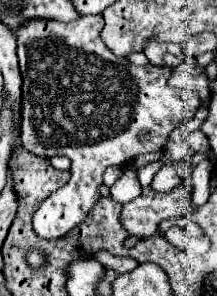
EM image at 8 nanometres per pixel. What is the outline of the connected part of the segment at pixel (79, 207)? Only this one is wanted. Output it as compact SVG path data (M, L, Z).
M81 16L75 22L55 22L55 20L31 20L29 24L23 24L17 30L17 56L19 56L19 70L21 70L21 78L23 78L23 86L21 86L21 136L19 142L25 150L29 150L31 154L43 156L43 158L51 158L51 156L67 156L71 160L71 182L63 188L53 192L35 212L33 216L33 230L37 232L37 236L47 238L47 240L59 240L63 236L67 236L69 230L73 230L79 222L83 222L87 218L87 214L91 212L91 208L95 206L95 202L101 198L99 194L99 186L103 182L103 172L109 166L123 166L129 160L133 160L139 154L147 154L147 152L157 152L165 146L173 126L191 120L195 116L195 110L199 108L199 98L195 92L187 92L187 90L175 90L167 84L169 76L171 76L171 68L165 66L153 66L153 64L145 64L145 66L133 66L127 58L119 58L113 52L109 52L109 48L105 48L103 40L101 40L101 28L103 28L103 16Z

